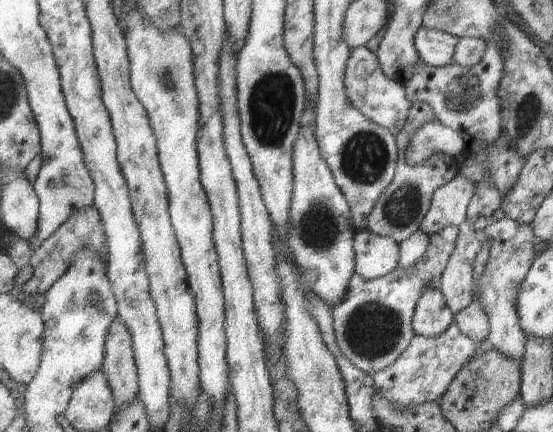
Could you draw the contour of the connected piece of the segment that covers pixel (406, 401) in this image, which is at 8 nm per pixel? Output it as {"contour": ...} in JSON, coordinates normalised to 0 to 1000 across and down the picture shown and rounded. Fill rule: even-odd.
{"contour":[[[825,745],[792,780],[776,782],[750,773],[738,808],[720,833],[696,856],[673,868],[678,900],[727,949],[794,928],[825,877],[828,861],[859,826],[863,808],[873,794],[835,771]]]}

